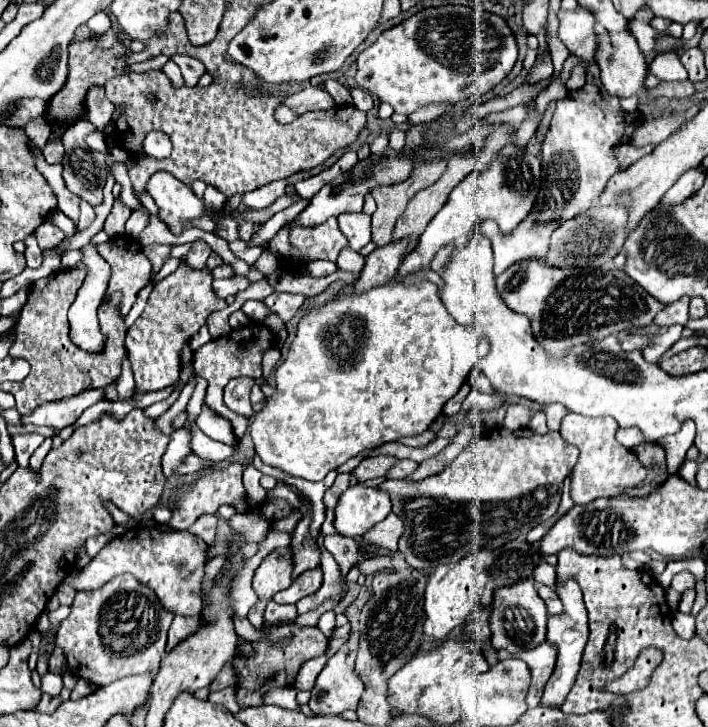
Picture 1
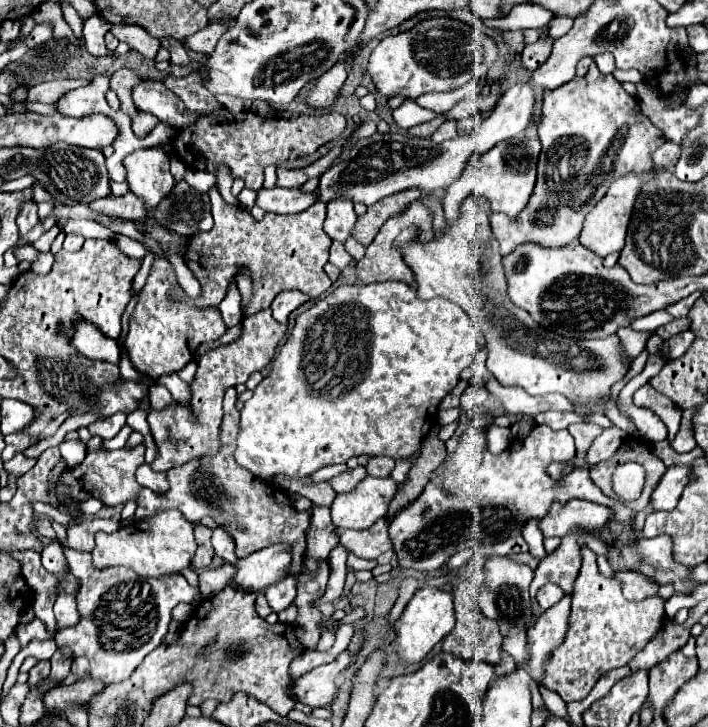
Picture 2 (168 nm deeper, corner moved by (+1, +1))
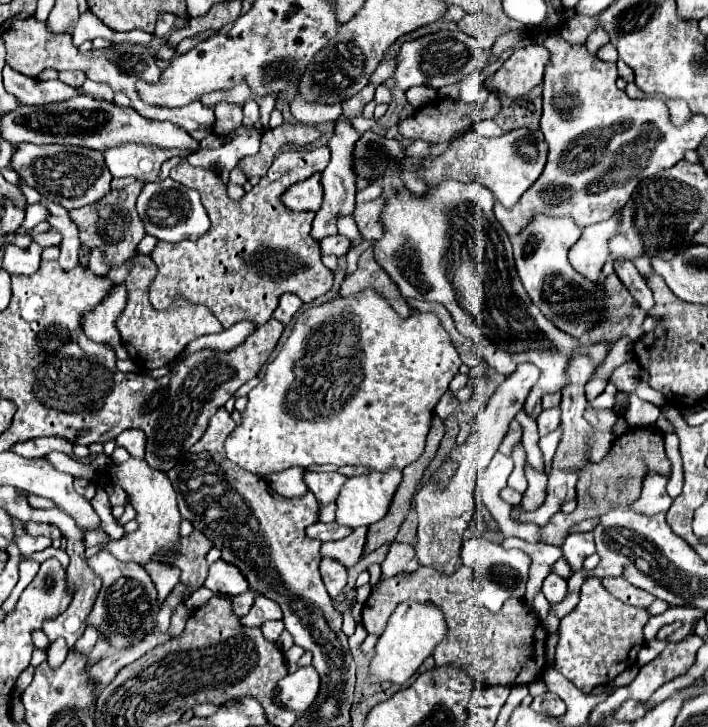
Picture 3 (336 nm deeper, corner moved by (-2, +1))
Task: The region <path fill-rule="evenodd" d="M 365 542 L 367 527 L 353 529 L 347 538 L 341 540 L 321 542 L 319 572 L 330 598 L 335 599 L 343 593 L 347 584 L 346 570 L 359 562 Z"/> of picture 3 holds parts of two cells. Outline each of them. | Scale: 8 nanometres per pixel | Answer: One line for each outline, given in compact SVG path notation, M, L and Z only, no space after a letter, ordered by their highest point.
M367 527L353 529L347 538L321 542L321 558L332 558L346 569L354 566L363 556L367 542Z
M321 558L319 572L330 598L335 599L336 596L343 593L343 589L347 584L346 570L335 559Z

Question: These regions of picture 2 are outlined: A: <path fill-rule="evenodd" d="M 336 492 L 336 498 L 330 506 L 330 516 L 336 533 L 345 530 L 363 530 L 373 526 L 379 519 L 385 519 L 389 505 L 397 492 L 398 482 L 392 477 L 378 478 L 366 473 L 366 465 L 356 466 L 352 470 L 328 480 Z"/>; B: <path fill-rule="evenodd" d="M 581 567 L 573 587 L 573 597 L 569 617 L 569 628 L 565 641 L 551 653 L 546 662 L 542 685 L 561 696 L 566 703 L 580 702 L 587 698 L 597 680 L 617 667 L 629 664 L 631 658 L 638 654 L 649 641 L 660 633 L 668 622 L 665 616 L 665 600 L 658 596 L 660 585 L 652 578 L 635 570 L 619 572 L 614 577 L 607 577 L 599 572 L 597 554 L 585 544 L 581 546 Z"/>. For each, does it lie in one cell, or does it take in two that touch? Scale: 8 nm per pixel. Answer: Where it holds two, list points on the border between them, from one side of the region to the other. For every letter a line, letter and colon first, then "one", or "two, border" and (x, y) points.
A: two, border (367, 474), (350, 491), (336, 494)
B: two, border (614, 576), (621, 585), (622, 593), (629, 600), (639, 600), (649, 595), (656, 595)

